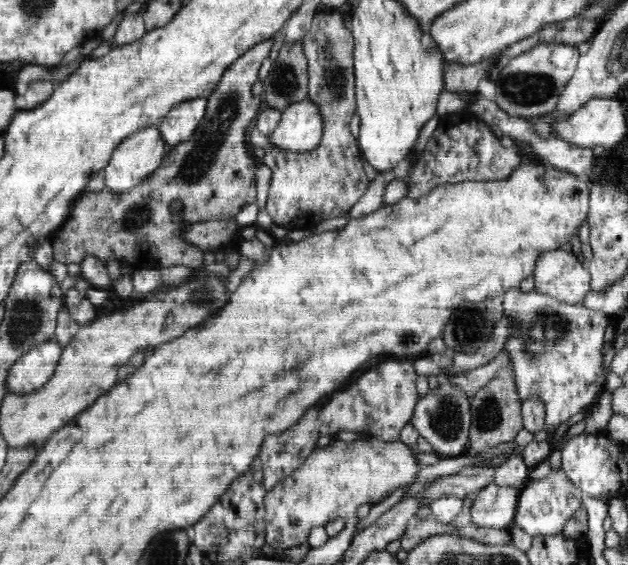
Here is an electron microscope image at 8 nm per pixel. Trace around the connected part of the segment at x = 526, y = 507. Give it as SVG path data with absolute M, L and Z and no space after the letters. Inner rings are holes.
M560 468L559 471L551 472L544 479L528 481L521 488L521 496L518 497L518 507L513 523L532 537L536 535L552 536L562 532L569 519L577 518L582 509L582 491L568 479L566 473Z

